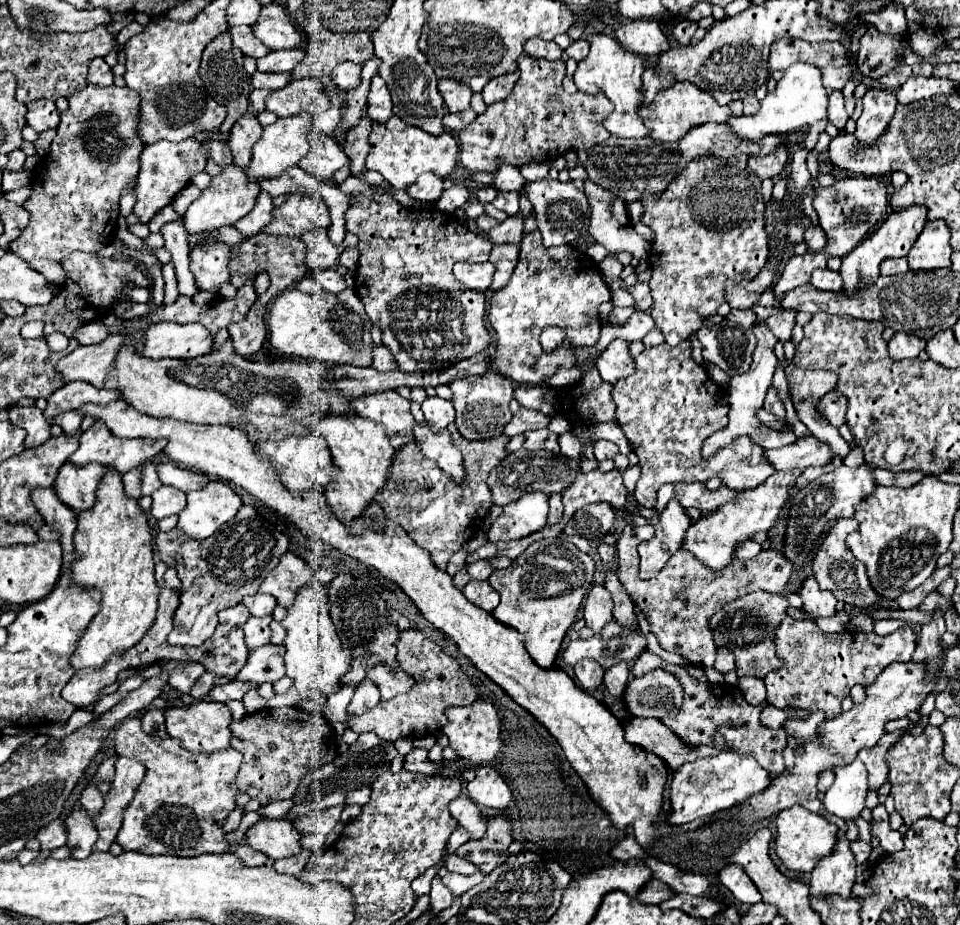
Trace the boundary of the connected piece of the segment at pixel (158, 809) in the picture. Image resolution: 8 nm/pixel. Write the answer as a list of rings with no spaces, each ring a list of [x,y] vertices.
[[[128,718],[124,720],[118,730],[116,730],[116,750],[124,752],[124,756],[140,760],[146,768],[144,774],[144,782],[140,782],[140,786],[136,788],[136,794],[130,802],[130,806],[126,808],[124,814],[124,822],[118,834],[118,844],[124,850],[134,850],[134,852],[142,852],[142,854],[150,854],[150,856],[158,856],[158,854],[166,854],[166,856],[198,856],[198,854],[222,854],[228,850],[228,842],[224,838],[224,832],[220,828],[220,824],[224,824],[226,816],[236,808],[234,796],[238,794],[236,788],[236,774],[238,774],[238,766],[242,762],[242,754],[234,748],[226,748],[226,750],[216,750],[214,754],[194,754],[188,752],[186,748],[180,746],[178,740],[162,740],[162,738],[154,738],[144,734],[140,720],[138,718]]]

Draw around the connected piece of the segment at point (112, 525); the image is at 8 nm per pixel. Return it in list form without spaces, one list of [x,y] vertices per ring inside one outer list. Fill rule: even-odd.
[[[108,470],[102,476],[96,494],[98,494],[96,504],[90,510],[84,510],[78,514],[78,528],[74,534],[74,544],[76,544],[76,554],[80,554],[80,560],[74,562],[72,570],[74,570],[74,582],[78,586],[98,588],[102,592],[102,610],[88,624],[82,640],[78,642],[74,656],[70,658],[76,670],[88,668],[88,666],[94,666],[94,668],[104,666],[112,654],[122,654],[128,648],[132,648],[146,634],[146,630],[150,630],[150,626],[154,624],[156,608],[158,608],[158,594],[160,594],[158,582],[154,578],[154,550],[152,550],[150,526],[138,500],[130,498],[124,492],[122,474],[118,474],[116,470]]]

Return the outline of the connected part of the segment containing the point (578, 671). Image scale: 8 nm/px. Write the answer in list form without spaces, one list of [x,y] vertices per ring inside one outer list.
[[[586,660],[586,662],[578,662],[578,666],[574,666],[574,676],[580,682],[580,686],[588,692],[596,690],[602,684],[602,676],[604,670],[598,662],[594,660]]]

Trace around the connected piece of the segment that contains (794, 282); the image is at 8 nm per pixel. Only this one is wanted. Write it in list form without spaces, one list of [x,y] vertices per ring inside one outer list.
[[[806,252],[802,256],[792,256],[774,286],[776,298],[782,300],[782,296],[788,294],[790,290],[808,284],[810,274],[816,268],[826,268],[826,262],[828,262],[828,254],[824,254],[824,252]]]

